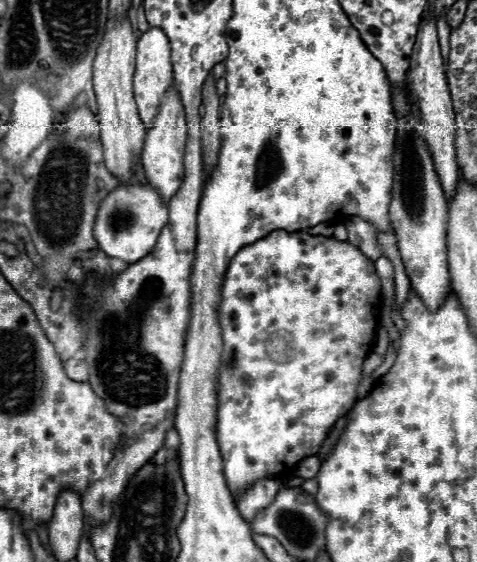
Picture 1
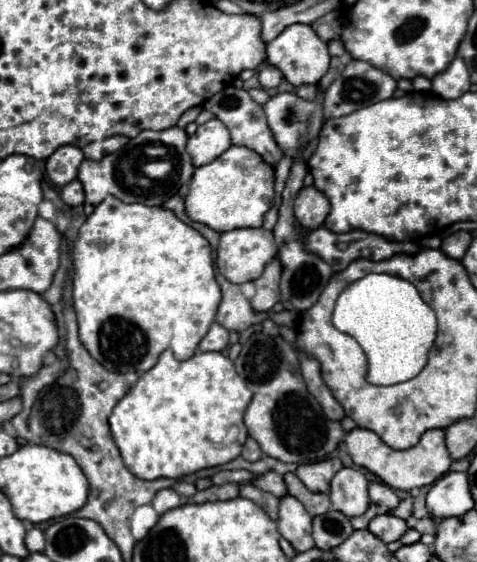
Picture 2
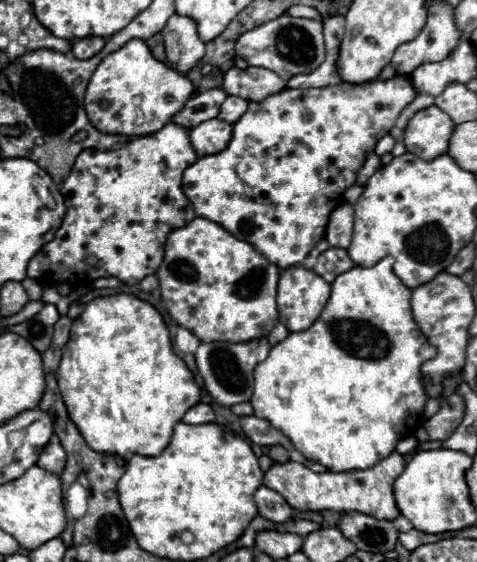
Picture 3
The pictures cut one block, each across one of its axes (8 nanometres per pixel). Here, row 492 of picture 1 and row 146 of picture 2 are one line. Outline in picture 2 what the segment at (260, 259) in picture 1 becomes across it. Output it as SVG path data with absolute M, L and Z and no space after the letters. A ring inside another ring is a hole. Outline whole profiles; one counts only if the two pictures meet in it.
M230 146L214 162L196 168L194 178L190 182L190 192L186 196L186 212L188 212L188 216L194 222L206 224L216 232L262 226L264 214L272 208L272 204L274 204L274 170L254 150L244 148L244 146Z

